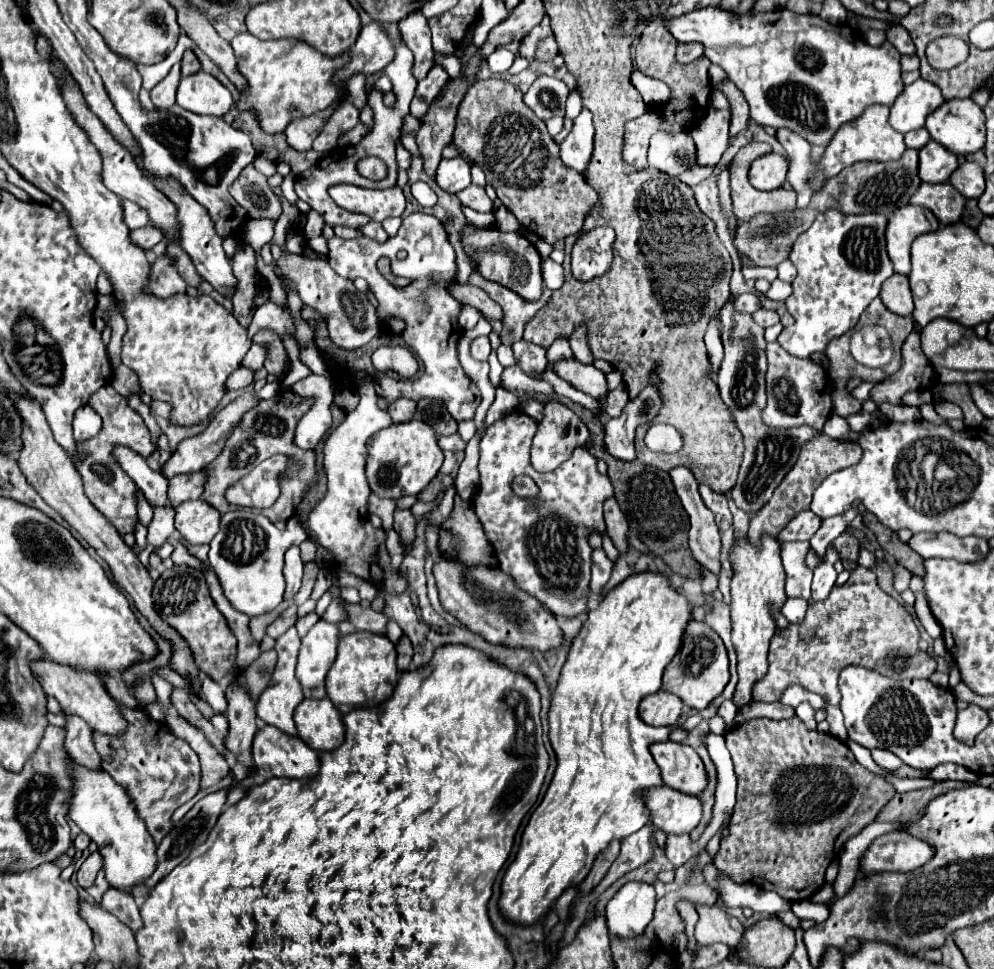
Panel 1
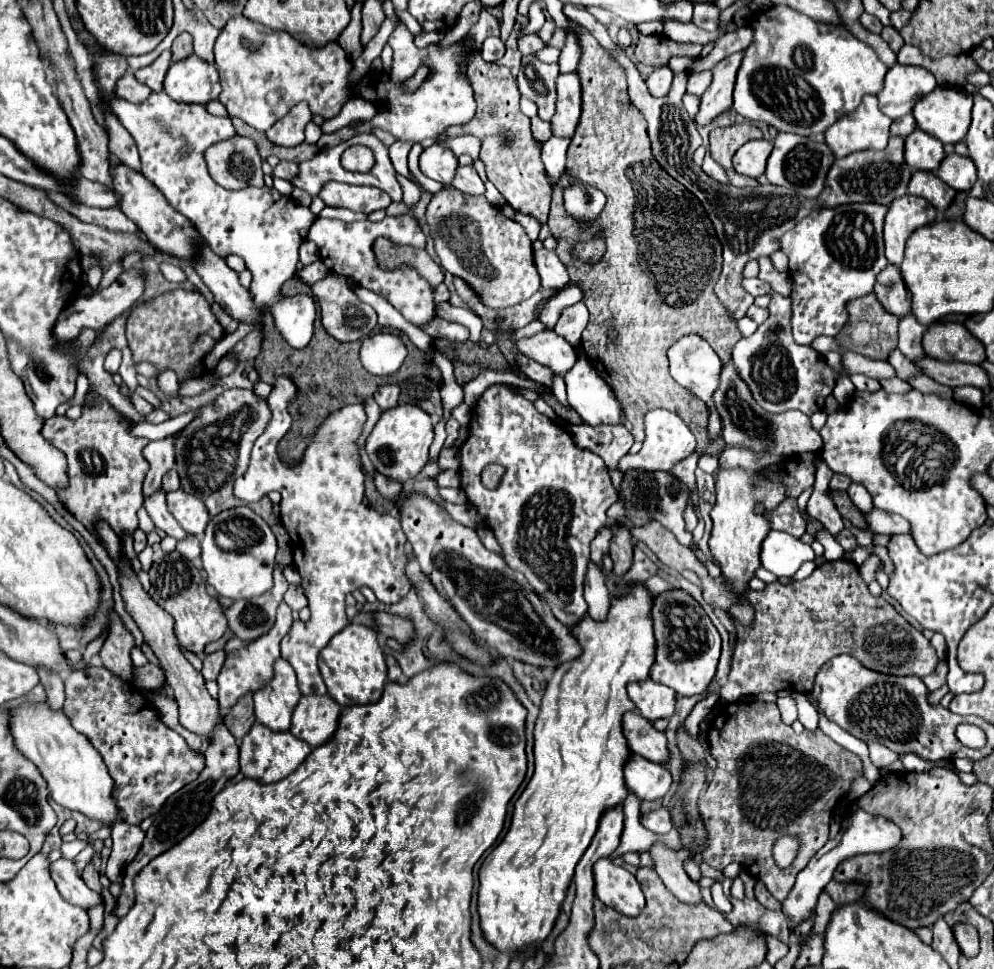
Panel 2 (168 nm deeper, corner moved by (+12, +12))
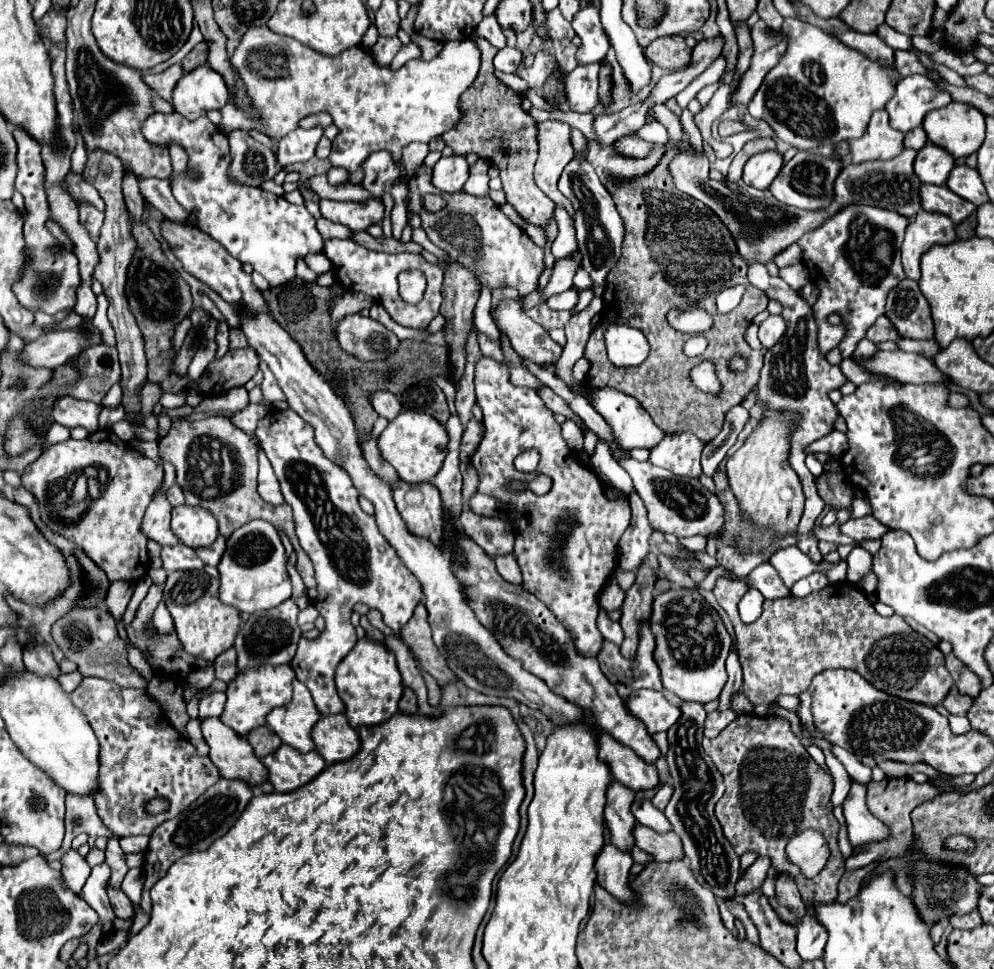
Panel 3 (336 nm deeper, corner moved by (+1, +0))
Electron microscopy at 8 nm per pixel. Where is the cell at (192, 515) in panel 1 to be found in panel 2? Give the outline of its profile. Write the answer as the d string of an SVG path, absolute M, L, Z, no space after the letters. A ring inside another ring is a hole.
M184 490L168 492L166 494L166 504L172 516L180 522L180 526L192 534L192 536L202 536L204 528L210 520L208 510L204 508L204 502L192 494L186 494Z

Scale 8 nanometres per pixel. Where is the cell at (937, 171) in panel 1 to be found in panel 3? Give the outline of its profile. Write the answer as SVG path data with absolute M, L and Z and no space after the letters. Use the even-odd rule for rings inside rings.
M927 142L917 152L915 158L915 174L921 182L927 184L945 184L953 166L955 166L955 158L947 150L931 142Z

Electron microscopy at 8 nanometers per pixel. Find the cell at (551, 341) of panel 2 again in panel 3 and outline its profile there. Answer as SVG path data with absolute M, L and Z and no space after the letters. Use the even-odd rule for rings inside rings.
M519 298L501 302L499 308L491 314L497 328L509 336L511 346L521 358L527 358L537 366L557 364L559 356L563 354L563 348L551 340L551 336L543 326L533 322L521 310Z

